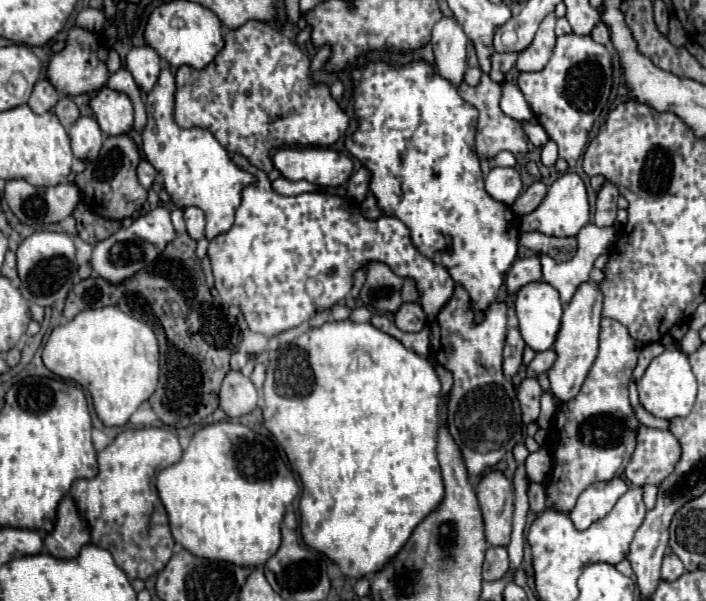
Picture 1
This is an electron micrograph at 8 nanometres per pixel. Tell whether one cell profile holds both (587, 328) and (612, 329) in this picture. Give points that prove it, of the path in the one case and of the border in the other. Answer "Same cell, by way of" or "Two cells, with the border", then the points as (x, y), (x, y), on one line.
Two cells, with the border (561, 403), (569, 402), (578, 395), (592, 369), (593, 363), (596, 361), (600, 322), (603, 317)

